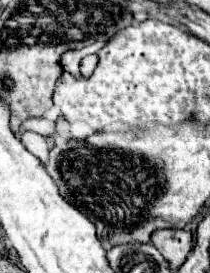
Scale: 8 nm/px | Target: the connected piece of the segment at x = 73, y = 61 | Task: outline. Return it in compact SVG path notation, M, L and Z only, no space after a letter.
M96 41L90 46L85 46L80 50L69 50L61 56L61 65L63 70L68 71L75 77L80 77L78 66L82 58L90 54L98 54L100 49L106 44L107 41Z

